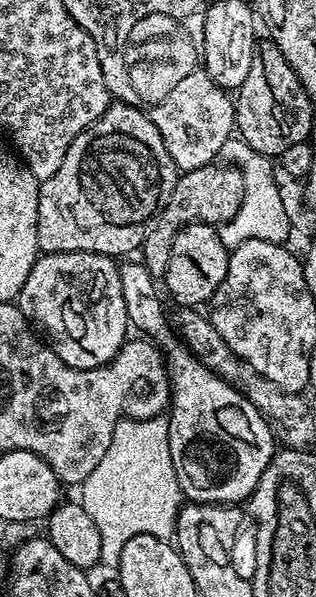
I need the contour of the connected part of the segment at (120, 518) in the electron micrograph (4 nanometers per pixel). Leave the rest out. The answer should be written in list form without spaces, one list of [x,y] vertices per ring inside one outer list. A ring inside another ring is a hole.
[[[122,417],[110,437],[110,446],[107,447],[102,461],[98,461],[94,473],[86,477],[79,491],[78,502],[86,509],[86,513],[90,513],[90,518],[98,528],[98,537],[102,537],[100,563],[103,566],[119,568],[122,549],[125,548],[126,541],[130,541],[130,537],[153,535],[159,539],[171,540],[176,530],[176,518],[182,506],[182,496],[178,477],[174,473],[174,461],[170,457],[167,418]]]

